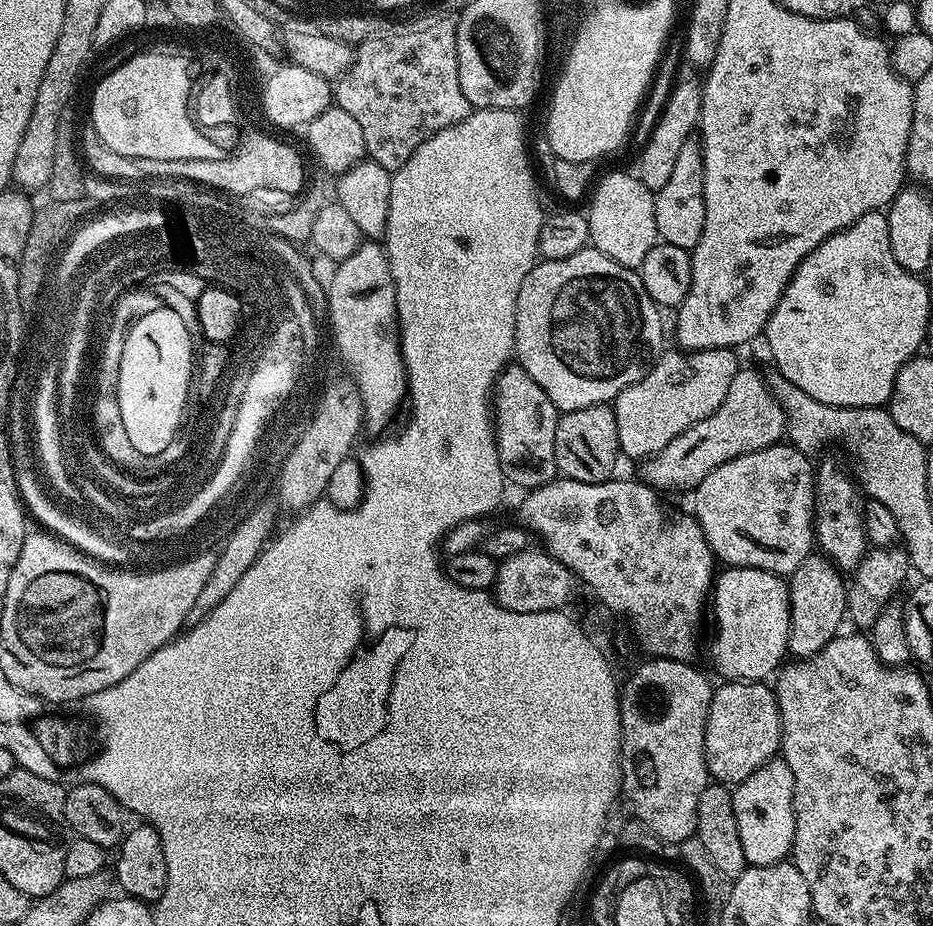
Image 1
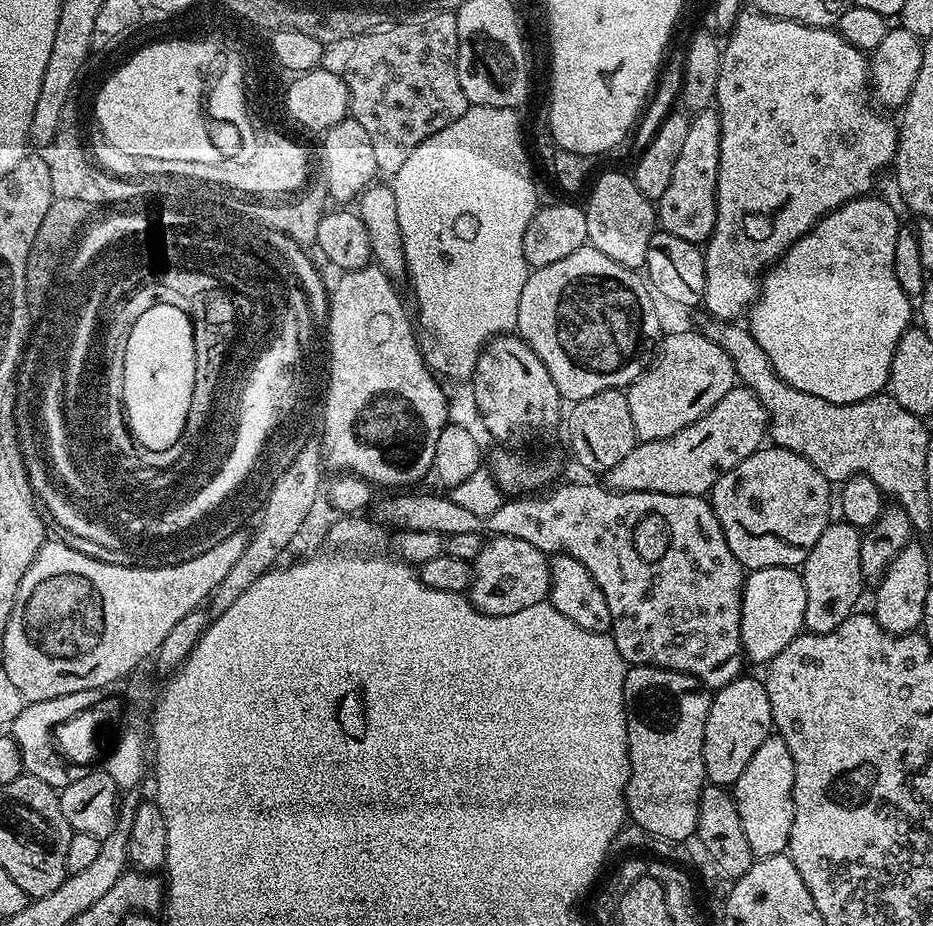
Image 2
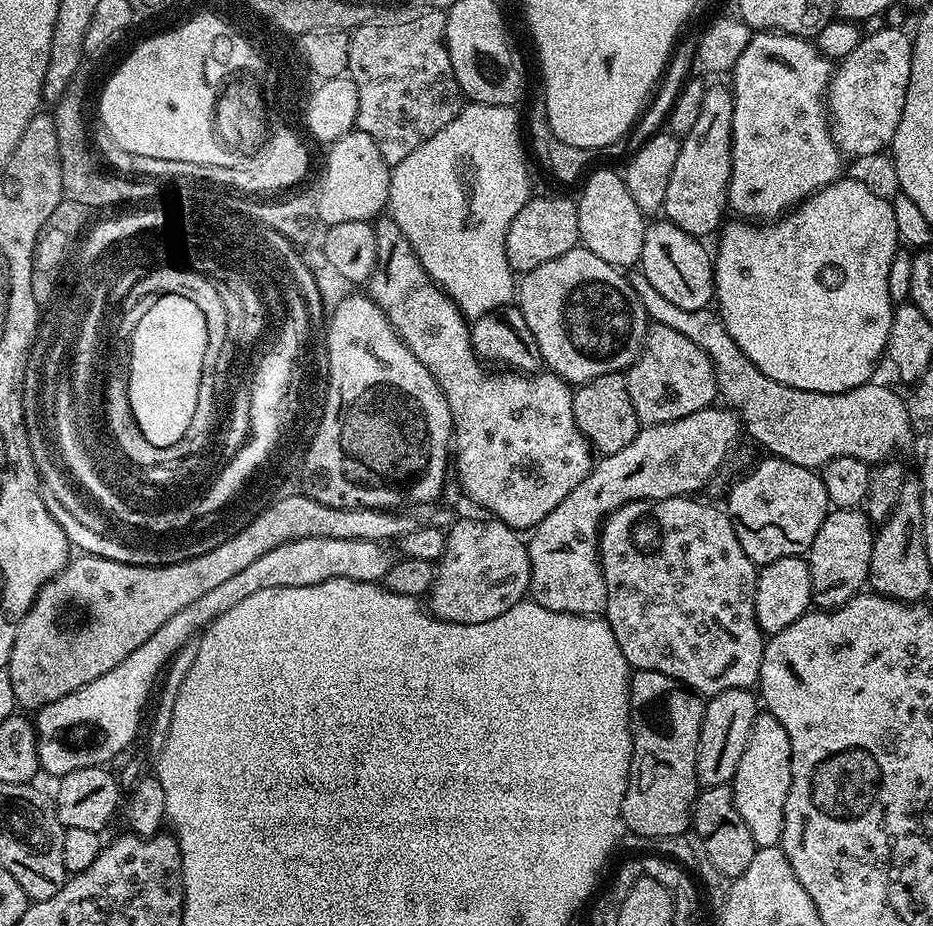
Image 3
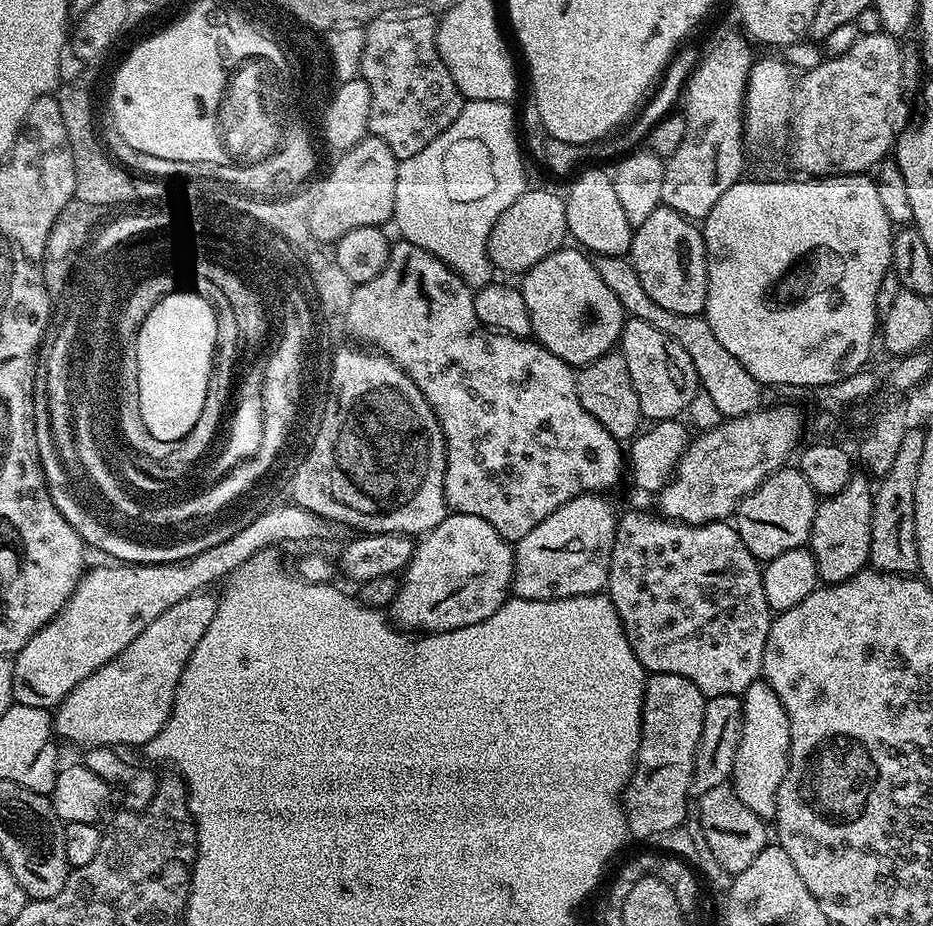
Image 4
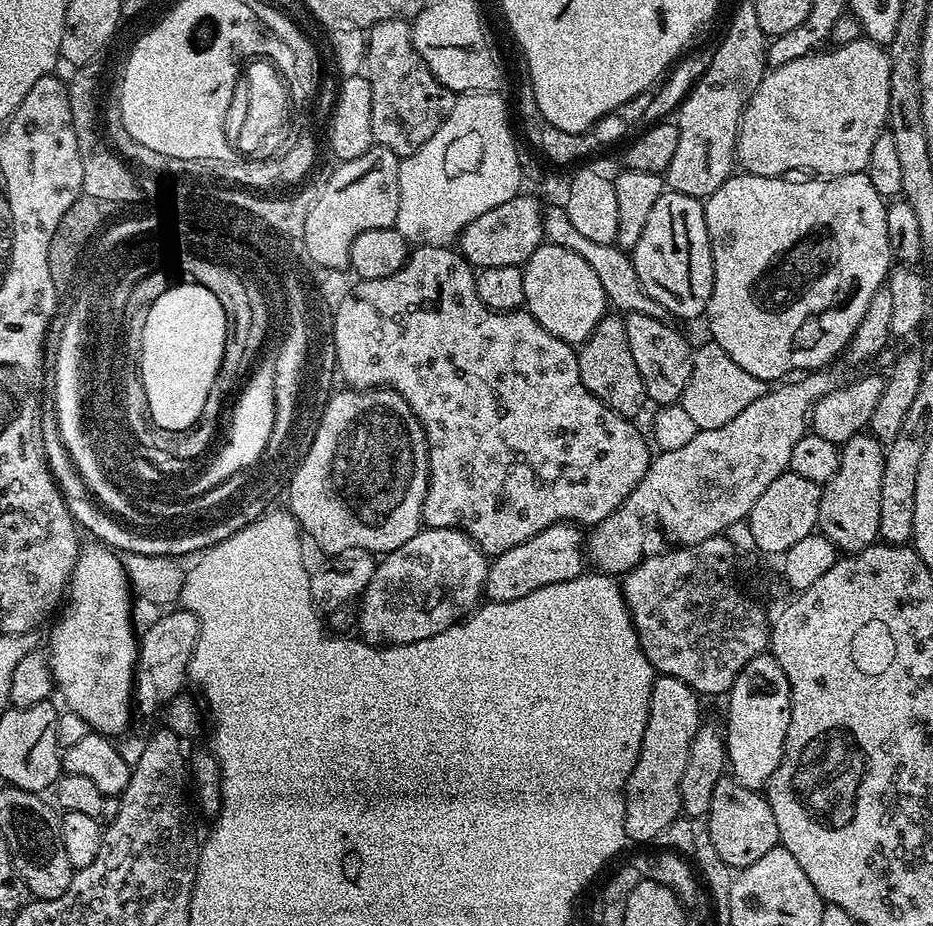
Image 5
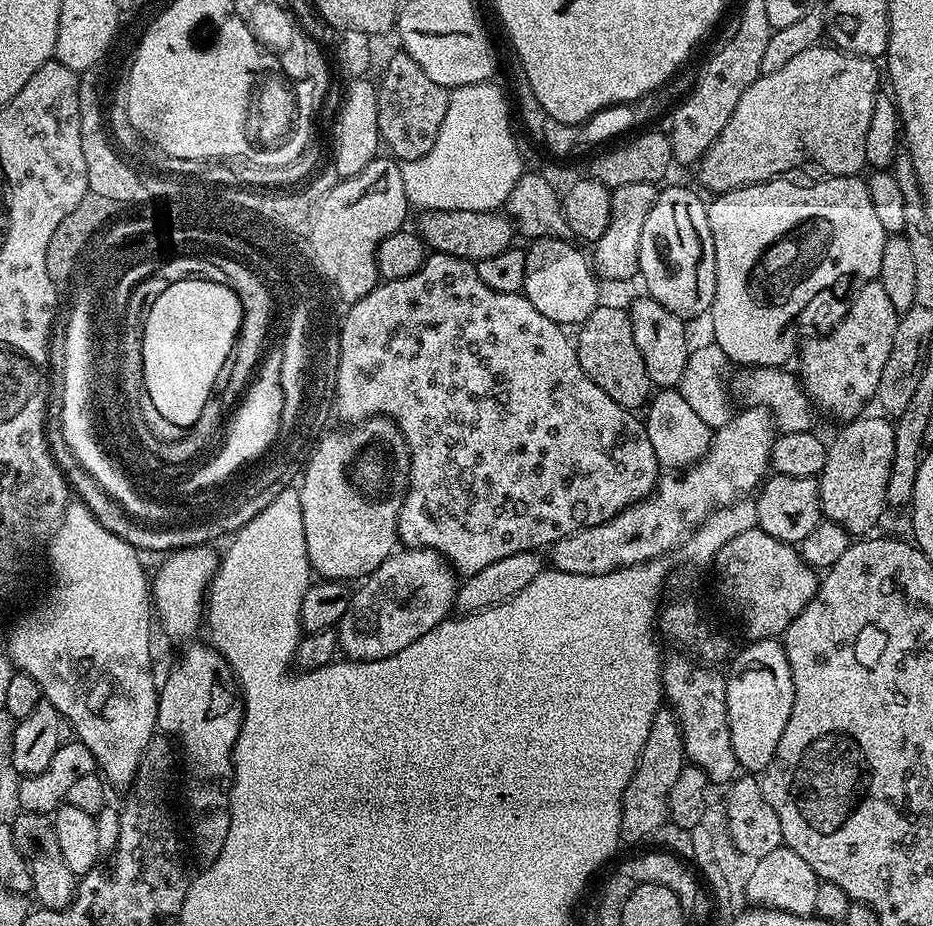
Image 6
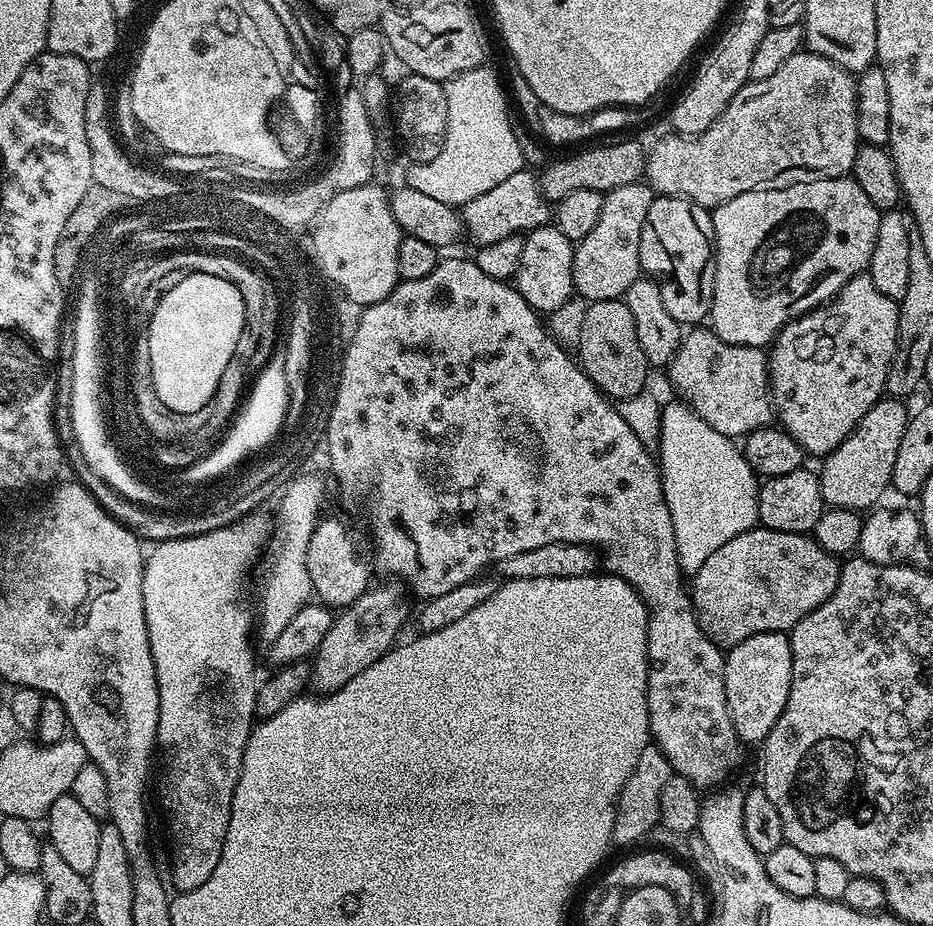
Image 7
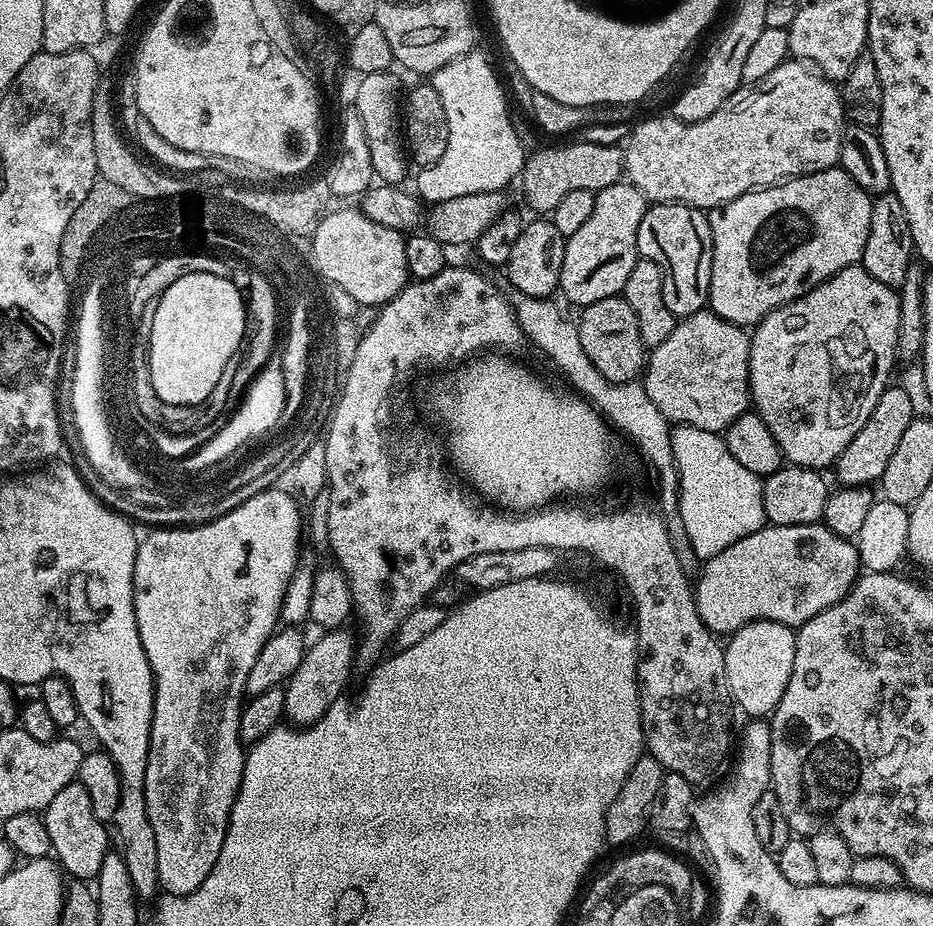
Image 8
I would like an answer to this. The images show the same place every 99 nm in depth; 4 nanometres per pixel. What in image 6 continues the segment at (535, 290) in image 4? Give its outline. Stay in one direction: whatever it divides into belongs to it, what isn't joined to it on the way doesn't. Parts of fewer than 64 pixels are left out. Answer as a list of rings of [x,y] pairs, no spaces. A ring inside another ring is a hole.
[[[558,238],[531,241],[526,248],[526,278],[522,295],[550,322],[561,326],[579,326],[601,303],[600,284],[593,265],[575,248],[575,243]]]

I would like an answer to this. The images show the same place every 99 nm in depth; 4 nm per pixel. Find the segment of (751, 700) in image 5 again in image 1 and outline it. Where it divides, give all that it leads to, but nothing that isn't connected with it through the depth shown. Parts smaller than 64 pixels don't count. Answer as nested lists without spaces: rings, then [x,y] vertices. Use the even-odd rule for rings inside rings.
[[[782,758],[767,760],[750,778],[731,789],[734,818],[738,822],[738,838],[742,838],[742,850],[746,854],[748,864],[766,866],[781,863],[791,853],[794,842],[796,819],[794,818],[794,774],[790,766]]]

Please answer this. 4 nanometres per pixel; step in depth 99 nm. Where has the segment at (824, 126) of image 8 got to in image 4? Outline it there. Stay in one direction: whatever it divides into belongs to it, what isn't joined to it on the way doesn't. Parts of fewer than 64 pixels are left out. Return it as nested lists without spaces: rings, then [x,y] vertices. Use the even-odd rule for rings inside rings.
[[[877,30],[854,41],[841,56],[832,56],[814,65],[805,74],[804,81],[801,79],[798,84],[798,103],[790,121],[792,160],[804,171],[801,173],[812,178],[868,174],[887,157],[884,156],[887,152],[889,155],[893,151],[896,137],[905,123],[903,120],[908,116],[908,108],[904,105],[903,61],[901,41],[883,30]]]

